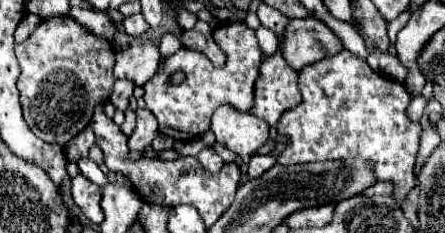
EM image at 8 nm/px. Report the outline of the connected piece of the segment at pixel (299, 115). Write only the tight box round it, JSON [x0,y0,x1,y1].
[278,50,422,208]

